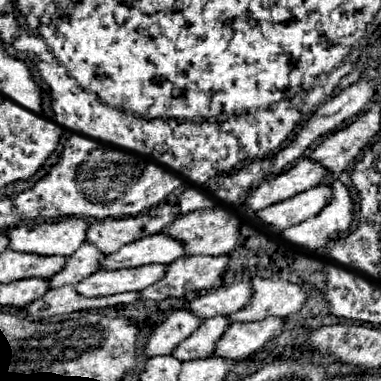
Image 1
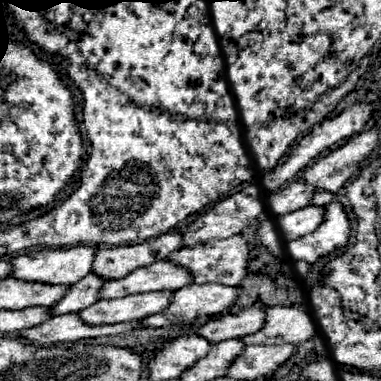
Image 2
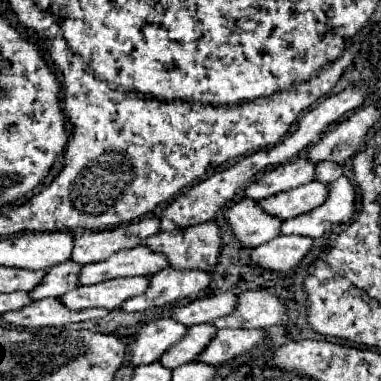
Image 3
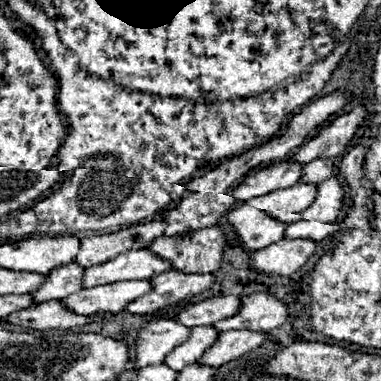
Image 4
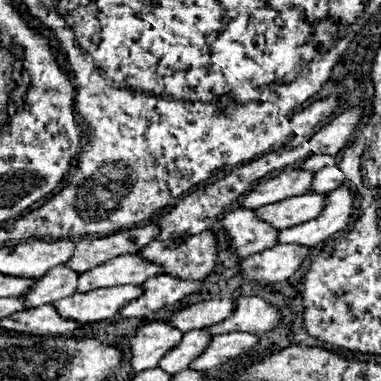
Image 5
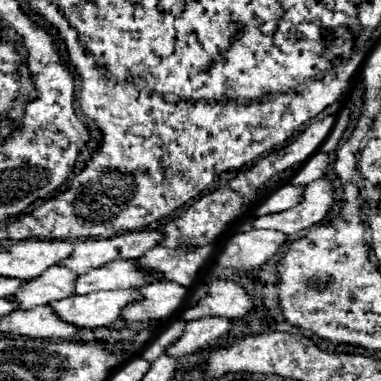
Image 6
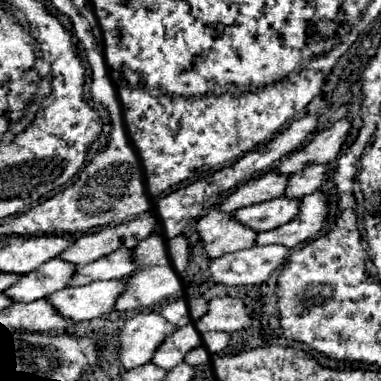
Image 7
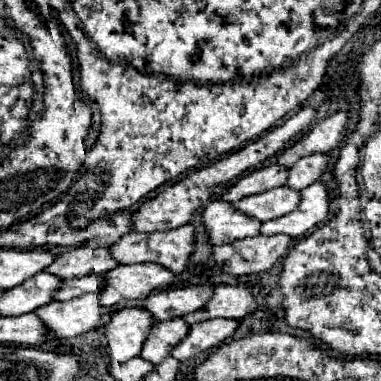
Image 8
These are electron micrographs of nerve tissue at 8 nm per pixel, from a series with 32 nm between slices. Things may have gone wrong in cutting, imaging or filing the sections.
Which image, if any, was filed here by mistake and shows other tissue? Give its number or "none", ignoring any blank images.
none

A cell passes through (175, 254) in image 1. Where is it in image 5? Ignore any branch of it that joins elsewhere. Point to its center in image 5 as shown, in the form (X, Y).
(127, 269)

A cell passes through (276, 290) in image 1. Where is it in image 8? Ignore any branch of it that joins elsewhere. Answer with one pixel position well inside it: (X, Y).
(230, 302)

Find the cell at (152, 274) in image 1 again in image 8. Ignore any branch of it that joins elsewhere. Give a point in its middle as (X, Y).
(65, 320)

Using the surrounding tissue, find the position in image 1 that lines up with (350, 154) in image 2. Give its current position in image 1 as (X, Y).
(352, 136)

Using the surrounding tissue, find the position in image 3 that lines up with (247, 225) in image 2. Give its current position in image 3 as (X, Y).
(223, 209)

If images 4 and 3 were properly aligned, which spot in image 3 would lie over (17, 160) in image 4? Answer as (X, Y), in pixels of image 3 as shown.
(25, 161)

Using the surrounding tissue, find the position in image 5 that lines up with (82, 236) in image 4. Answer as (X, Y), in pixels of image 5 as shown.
(80, 239)

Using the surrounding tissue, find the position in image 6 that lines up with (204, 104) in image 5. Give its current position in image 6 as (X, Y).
(206, 106)

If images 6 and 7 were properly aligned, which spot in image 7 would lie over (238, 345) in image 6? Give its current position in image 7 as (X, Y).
(240, 359)

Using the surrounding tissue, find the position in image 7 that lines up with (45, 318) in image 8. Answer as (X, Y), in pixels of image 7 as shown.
(52, 306)

